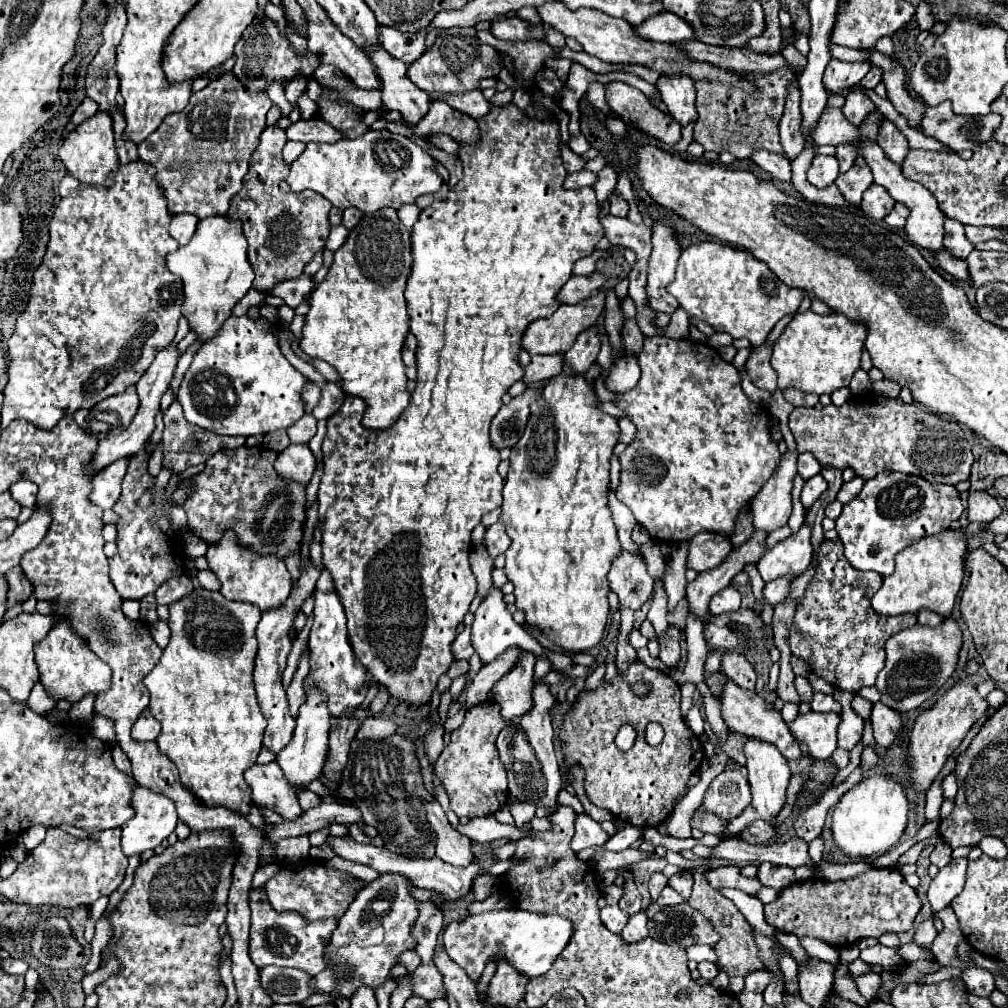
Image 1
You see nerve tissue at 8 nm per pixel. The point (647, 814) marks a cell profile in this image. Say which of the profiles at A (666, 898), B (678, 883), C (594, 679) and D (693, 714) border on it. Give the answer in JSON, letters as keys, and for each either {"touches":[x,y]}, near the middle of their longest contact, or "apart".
{"A":"apart","B":"apart","C":{"touches":[591,691]},"D":{"touches":[690,728]}}

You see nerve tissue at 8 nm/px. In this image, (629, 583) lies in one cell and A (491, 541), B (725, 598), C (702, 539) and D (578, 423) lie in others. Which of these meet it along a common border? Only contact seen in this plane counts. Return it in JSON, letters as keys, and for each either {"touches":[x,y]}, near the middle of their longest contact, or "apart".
{"A":"apart","B":"apart","C":"apart","D":{"touches":[609,569]}}

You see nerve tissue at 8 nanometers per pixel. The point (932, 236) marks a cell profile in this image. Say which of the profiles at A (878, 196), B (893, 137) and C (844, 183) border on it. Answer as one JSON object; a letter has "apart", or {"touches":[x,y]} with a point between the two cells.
{"A":{"touches":[886,190]},"B":{"touches":[886,155]},"C":{"touches":[871,172]}}

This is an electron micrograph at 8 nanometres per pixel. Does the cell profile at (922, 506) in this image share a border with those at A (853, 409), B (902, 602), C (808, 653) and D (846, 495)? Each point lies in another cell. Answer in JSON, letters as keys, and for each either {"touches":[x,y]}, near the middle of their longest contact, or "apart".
{"A":{"touches":[911,474]},"B":{"touches":[913,544]},"C":{"touches":[852,564]},"D":{"touches":[857,494]}}

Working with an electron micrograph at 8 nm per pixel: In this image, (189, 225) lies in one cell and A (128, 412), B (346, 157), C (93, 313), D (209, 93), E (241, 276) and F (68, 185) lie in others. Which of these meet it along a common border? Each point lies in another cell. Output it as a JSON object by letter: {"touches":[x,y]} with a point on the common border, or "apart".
{"A":"apart","B":"apart","C":{"touches":[170,233]},"D":{"touches":[188,212]},"E":{"touches":[192,235]},"F":"apart"}

